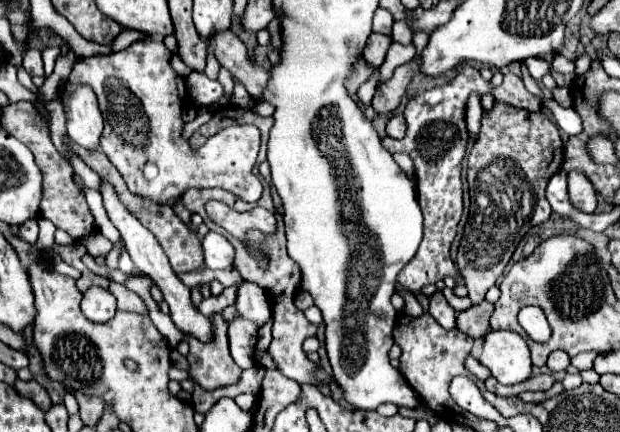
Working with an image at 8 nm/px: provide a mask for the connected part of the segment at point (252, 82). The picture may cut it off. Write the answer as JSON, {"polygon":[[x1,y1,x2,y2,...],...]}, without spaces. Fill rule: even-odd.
{"polygon":[[220,31,218,35,208,39,208,47,214,51,220,65,226,67,234,75,234,79,244,85,254,101,264,101,262,93,268,85,270,73,266,67,252,63,248,49,238,35,234,35,232,31]]}

